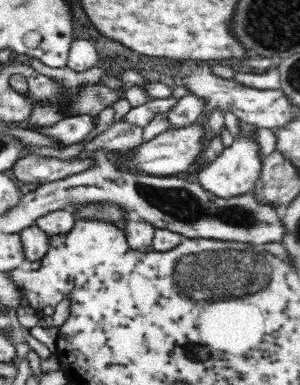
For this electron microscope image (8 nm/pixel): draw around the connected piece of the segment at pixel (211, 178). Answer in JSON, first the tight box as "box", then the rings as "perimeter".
{"box":[197,137,262,199],"perimeter":[[[250,137],[234,139],[231,147],[225,148],[217,159],[210,161],[210,164],[197,174],[198,185],[208,191],[210,196],[220,199],[241,197],[254,189],[259,171],[262,169],[262,161],[258,144],[254,143]]]}

